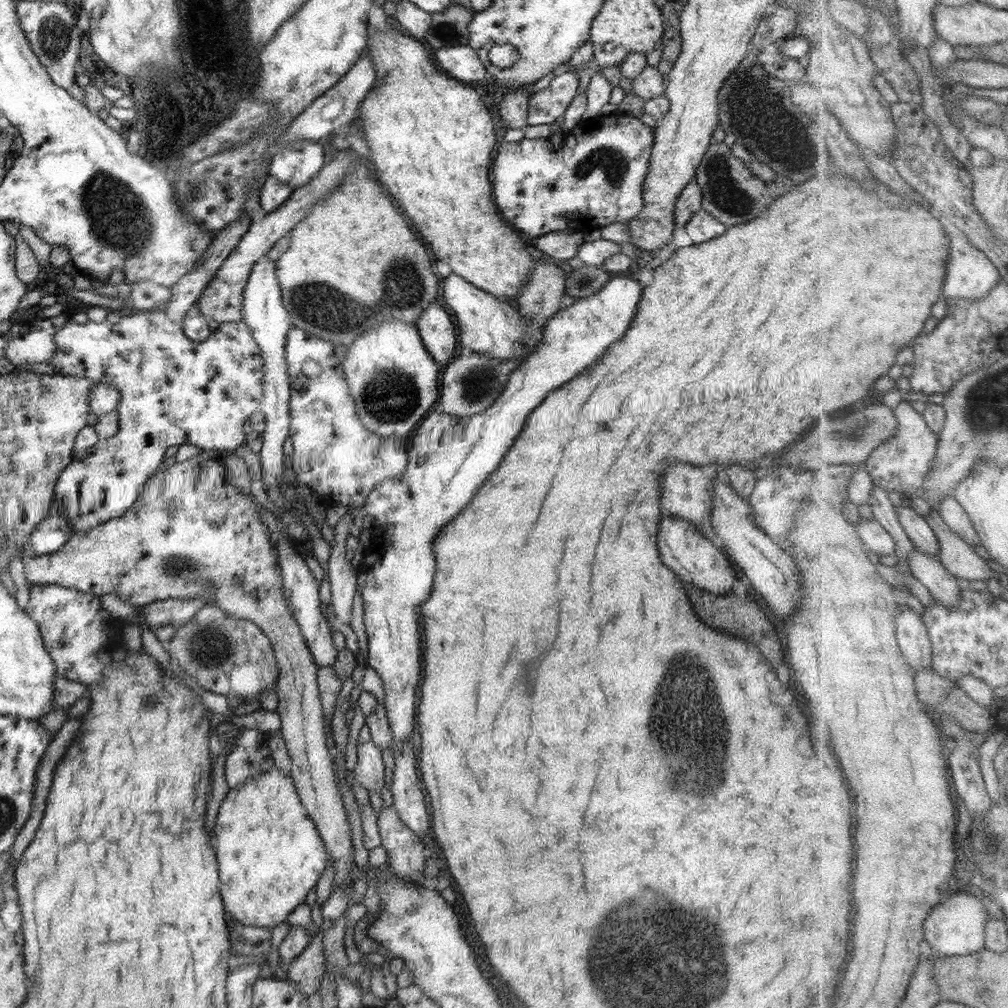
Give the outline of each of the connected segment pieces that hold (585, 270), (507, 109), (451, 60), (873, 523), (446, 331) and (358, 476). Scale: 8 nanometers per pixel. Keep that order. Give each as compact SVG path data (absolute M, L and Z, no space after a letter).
M585 265L581 268L567 269L564 281L567 298L584 298L600 290L609 280L610 272L602 266Z
M514 89L503 97L498 110L506 129L524 130L528 127L529 96L526 90Z
M470 45L436 48L436 60L448 77L465 84L486 76L484 64Z
M876 518L856 521L862 540L879 557L894 555L897 551L895 536Z
M432 303L418 317L416 330L432 359L440 366L448 364L456 352L456 328L450 314L442 306Z
M292 327L286 335L285 356L291 388L289 437L293 442L288 461L298 482L306 484L326 505L362 507L377 484L406 470L408 441L374 434L362 424L332 343Z

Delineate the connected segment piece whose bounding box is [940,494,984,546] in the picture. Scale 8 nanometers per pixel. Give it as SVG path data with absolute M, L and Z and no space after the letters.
M954 494L947 496L940 506L942 516L945 521L960 536L965 537L973 546L982 546L983 540L972 520L971 514L962 506L962 503Z

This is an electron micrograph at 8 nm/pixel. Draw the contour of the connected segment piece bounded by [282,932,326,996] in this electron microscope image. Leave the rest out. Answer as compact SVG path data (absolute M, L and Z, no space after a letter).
M323 933L310 940L308 946L289 964L282 975L295 983L296 988L307 996L321 987L325 974L326 957L323 952Z

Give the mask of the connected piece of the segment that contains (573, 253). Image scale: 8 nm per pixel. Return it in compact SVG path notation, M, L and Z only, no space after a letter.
M576 231L549 232L534 238L532 244L544 254L565 263L578 256L579 246L584 241L583 235Z

